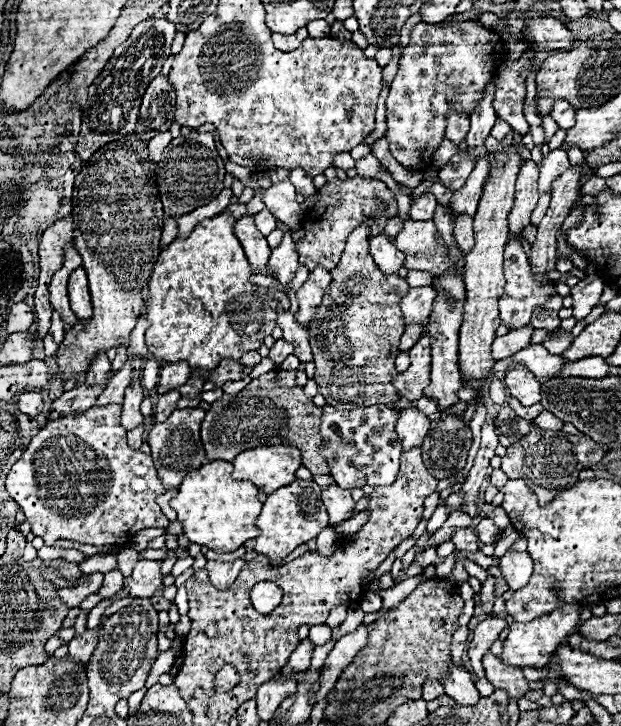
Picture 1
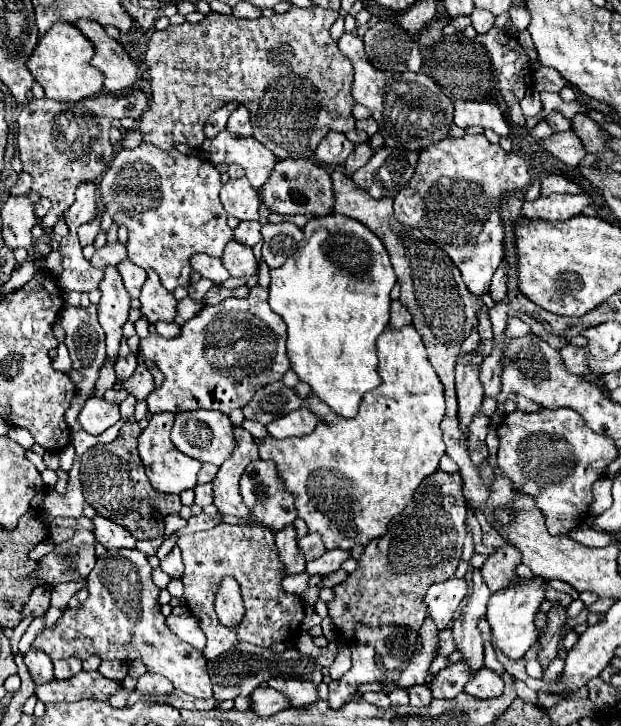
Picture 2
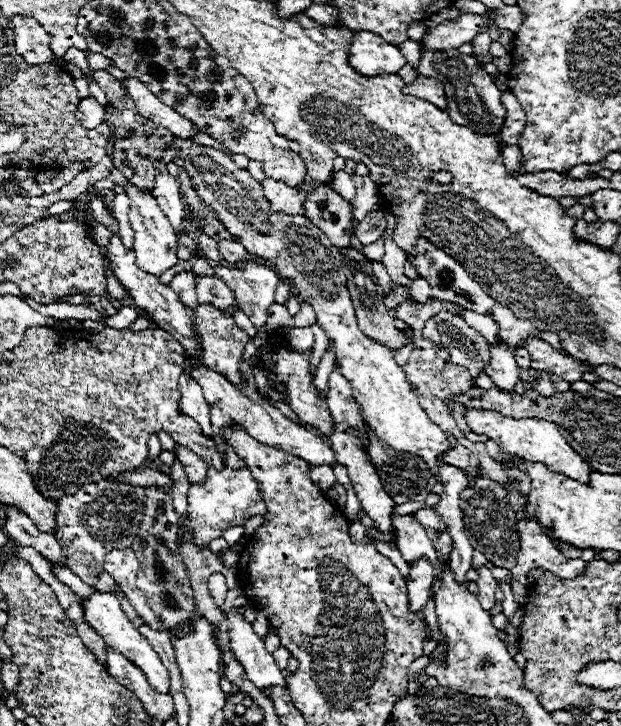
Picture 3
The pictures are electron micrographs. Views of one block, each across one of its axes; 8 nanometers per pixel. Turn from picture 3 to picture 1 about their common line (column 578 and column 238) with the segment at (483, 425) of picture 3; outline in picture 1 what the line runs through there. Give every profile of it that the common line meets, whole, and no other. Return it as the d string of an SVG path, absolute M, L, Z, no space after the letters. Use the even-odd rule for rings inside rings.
M262 446L240 452L232 464L234 480L250 480L268 496L280 486L288 486L296 480L296 470L302 466L302 458L292 446Z

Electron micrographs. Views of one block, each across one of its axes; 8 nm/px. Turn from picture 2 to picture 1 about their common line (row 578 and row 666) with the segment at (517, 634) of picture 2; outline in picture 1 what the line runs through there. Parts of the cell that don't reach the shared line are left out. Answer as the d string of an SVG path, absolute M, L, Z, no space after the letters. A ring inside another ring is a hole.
M566 604L562 606L560 610L554 610L554 614L548 614L548 616L542 616L542 618L536 618L528 624L522 624L522 622L514 622L510 626L510 634L508 638L504 640L504 650L500 654L500 658L510 664L510 666L518 666L518 668L524 668L524 666L532 666L532 668L542 668L544 664L550 662L552 654L556 652L556 648L560 644L566 642L566 638L574 632L574 628L578 626L580 622L580 612L582 612L582 606L578 604Z

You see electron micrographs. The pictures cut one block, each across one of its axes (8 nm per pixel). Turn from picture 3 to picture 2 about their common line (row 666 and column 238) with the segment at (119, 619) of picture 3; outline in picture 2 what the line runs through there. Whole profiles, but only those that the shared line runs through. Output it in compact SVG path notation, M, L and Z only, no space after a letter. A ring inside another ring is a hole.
M222 130L214 140L206 140L200 148L208 154L208 160L214 166L242 166L252 188L258 192L276 164L276 156L260 142L256 142L254 138L232 138L226 130Z

